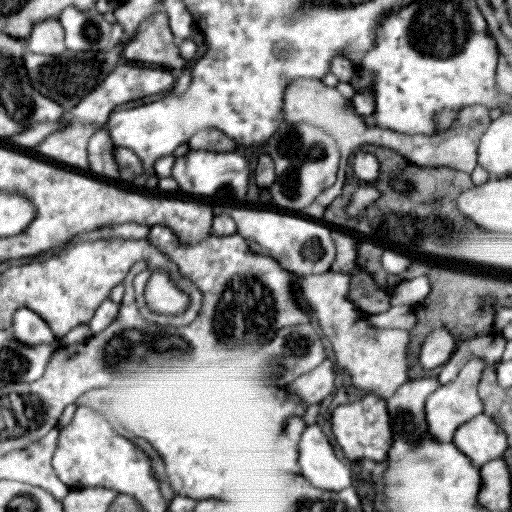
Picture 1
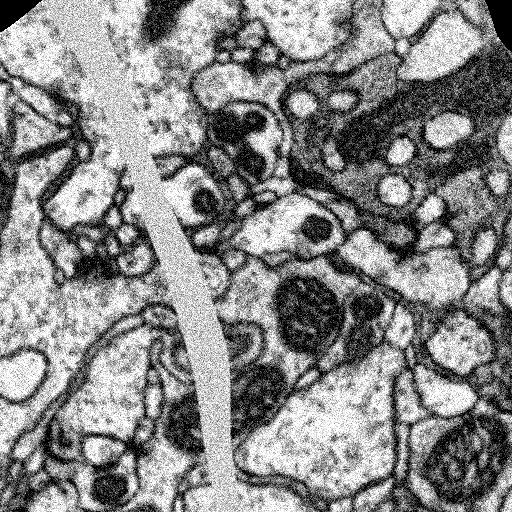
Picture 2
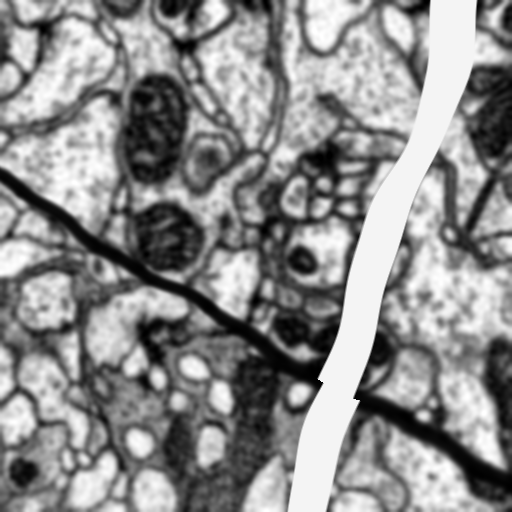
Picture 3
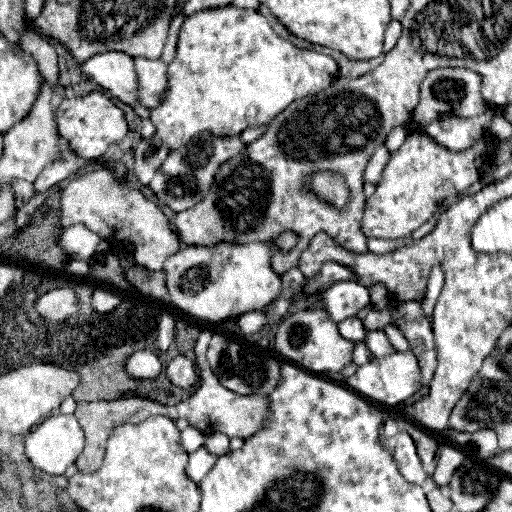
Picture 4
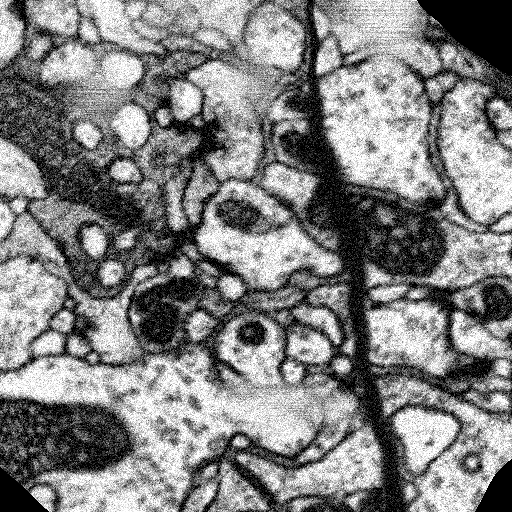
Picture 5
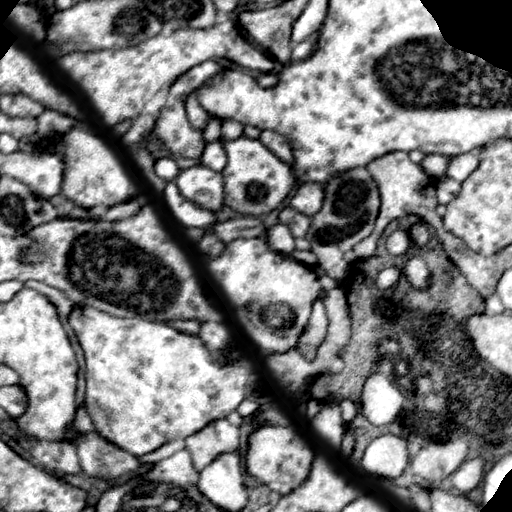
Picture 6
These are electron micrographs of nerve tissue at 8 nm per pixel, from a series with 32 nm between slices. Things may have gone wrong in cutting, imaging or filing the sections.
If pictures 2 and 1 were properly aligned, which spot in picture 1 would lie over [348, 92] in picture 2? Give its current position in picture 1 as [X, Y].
[410, 182]

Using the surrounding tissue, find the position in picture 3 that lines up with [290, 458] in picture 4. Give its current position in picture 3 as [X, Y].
[467, 357]

